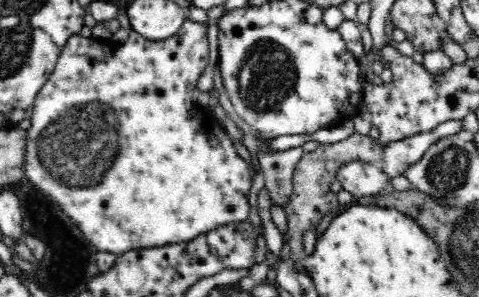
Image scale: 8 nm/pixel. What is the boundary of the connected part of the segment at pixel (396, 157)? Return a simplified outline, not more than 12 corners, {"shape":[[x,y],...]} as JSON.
{"shape":[[450,120],[431,132],[384,146],[381,167],[399,178],[417,164],[439,138],[458,128]]}

